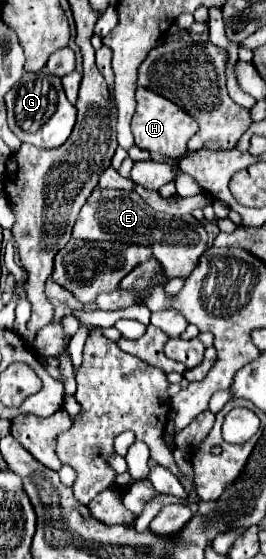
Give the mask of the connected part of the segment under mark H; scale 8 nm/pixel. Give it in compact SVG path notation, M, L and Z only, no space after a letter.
M140 87L136 91L136 101L138 101L138 109L136 109L134 117L132 117L134 143L140 149L146 149L150 153L160 153L160 155L168 155L168 157L182 155L186 151L188 139L198 129L196 119L192 119L192 115L182 111L176 103L170 103L168 99L162 99L162 95L156 95L150 89Z

